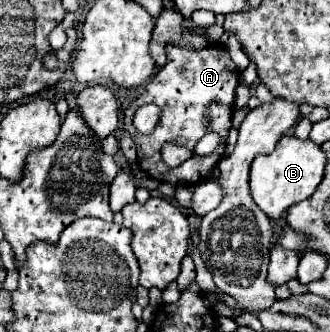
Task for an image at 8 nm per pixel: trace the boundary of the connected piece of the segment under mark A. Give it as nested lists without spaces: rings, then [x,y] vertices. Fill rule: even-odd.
[[[167,46],[167,64],[151,78],[151,82],[145,86],[145,92],[133,100],[131,108],[125,110],[125,126],[123,130],[131,134],[131,138],[137,144],[137,160],[141,170],[159,182],[169,182],[173,186],[185,184],[195,186],[209,178],[209,172],[215,168],[215,164],[221,160],[221,154],[225,152],[225,138],[231,128],[231,114],[233,114],[233,100],[235,100],[235,88],[239,84],[239,70],[231,62],[229,52],[221,46],[207,46],[203,50],[189,50],[179,46]],[[143,104],[157,104],[161,108],[161,122],[155,128],[153,134],[145,136],[135,132],[133,126],[133,114]],[[203,116],[209,116],[211,124],[203,126]],[[217,132],[221,136],[219,146],[209,156],[197,156],[193,154],[187,162],[183,162],[177,168],[167,168],[161,162],[161,146],[165,142],[187,146],[189,150],[195,150],[195,144],[207,134]]]

